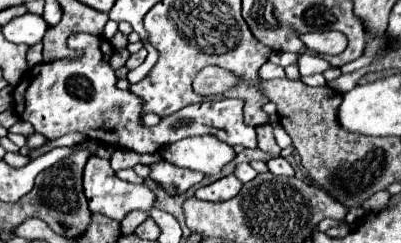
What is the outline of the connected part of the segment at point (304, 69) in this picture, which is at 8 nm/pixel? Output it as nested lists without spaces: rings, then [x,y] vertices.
[[[299,53],[297,57],[297,65],[301,75],[313,75],[313,73],[323,73],[325,69],[329,69],[329,63],[313,53]]]

